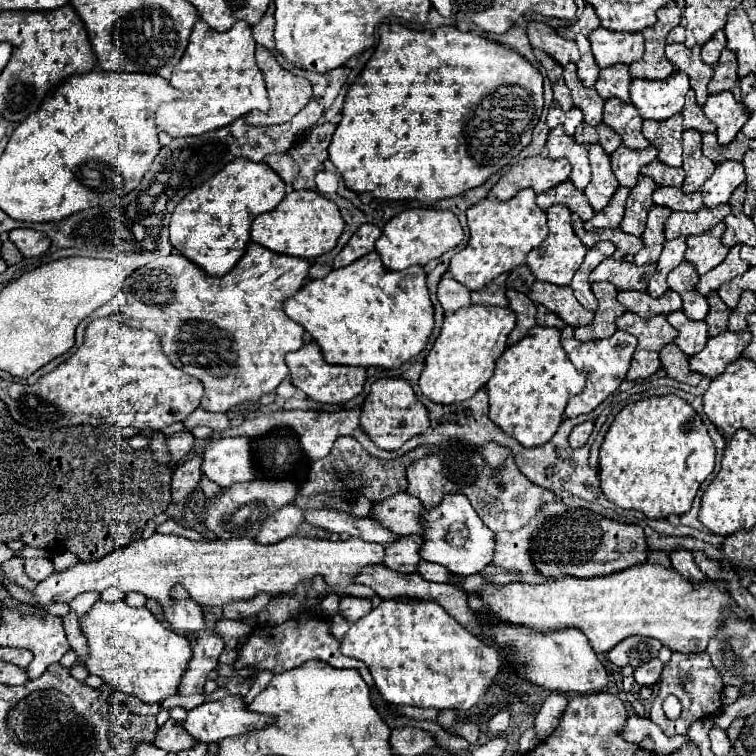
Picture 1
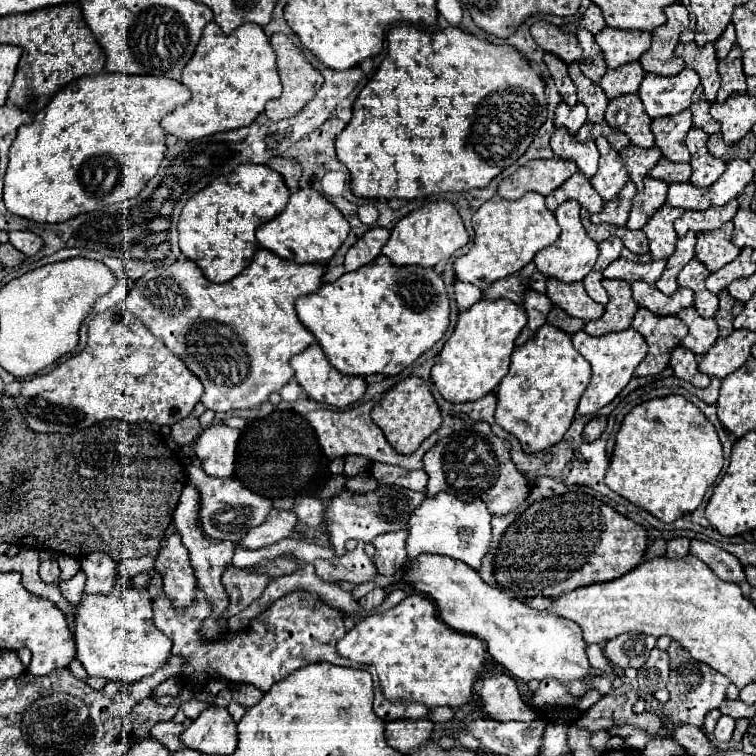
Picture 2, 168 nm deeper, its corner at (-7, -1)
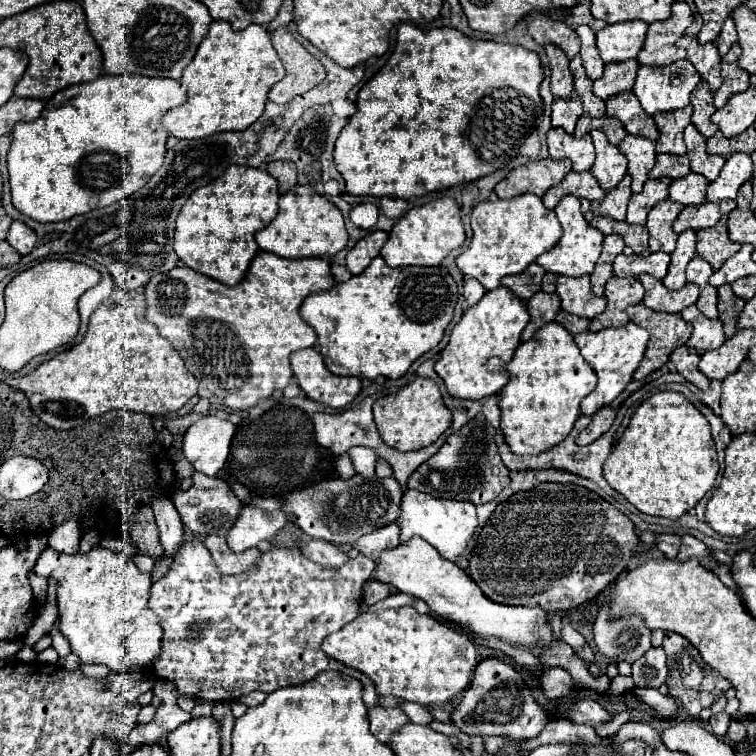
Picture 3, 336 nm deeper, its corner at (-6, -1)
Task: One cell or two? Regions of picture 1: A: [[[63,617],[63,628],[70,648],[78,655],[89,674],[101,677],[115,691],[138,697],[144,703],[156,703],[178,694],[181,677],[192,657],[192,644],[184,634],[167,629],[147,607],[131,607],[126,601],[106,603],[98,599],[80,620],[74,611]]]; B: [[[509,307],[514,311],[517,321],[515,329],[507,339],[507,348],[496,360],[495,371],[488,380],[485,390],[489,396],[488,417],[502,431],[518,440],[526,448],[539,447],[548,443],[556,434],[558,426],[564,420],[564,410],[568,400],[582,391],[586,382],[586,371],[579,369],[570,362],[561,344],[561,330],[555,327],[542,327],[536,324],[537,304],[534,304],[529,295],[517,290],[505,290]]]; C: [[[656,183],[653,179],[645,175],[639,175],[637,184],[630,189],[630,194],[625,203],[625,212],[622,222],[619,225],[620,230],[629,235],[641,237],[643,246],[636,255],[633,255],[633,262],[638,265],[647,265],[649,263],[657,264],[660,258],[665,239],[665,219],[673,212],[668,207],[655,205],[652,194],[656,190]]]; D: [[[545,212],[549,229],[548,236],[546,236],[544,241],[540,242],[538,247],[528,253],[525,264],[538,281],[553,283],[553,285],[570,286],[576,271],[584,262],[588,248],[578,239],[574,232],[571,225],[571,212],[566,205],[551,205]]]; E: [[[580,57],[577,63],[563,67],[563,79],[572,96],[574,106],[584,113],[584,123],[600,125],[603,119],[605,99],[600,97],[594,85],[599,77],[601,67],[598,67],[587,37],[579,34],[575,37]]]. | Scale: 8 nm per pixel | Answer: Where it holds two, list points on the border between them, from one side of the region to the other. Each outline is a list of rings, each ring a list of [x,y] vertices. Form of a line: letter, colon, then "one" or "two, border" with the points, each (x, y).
A: two, border (79, 620), (79, 629), (86, 641), (84, 664)
B: two, border (536, 325), (516, 342), (507, 346)
C: two, border (654, 203), (647, 213), (641, 236)
D: one
E: two, border (575, 63), (578, 78), (586, 86), (592, 88)

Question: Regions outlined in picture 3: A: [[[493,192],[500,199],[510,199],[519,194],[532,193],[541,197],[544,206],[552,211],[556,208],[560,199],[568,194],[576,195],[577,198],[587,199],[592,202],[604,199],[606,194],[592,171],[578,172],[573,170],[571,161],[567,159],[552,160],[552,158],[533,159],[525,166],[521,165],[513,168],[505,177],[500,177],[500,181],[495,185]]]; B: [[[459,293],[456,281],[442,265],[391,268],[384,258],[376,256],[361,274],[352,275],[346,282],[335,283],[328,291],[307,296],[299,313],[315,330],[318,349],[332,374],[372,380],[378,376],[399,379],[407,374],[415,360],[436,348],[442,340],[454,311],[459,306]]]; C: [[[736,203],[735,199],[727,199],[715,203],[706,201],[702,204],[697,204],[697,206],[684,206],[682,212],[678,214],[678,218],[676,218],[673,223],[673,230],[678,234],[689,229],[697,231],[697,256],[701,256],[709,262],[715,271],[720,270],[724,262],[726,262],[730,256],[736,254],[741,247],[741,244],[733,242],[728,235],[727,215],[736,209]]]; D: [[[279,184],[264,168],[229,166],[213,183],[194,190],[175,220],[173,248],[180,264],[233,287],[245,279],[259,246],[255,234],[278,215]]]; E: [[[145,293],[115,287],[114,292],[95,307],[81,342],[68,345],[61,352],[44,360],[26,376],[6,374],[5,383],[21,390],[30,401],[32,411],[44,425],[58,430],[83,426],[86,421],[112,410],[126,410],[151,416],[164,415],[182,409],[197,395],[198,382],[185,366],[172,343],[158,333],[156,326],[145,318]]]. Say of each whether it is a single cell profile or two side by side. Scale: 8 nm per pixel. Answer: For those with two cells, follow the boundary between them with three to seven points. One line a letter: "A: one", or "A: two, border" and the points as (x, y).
A: two, border (572, 170), (558, 184), (549, 188), (540, 196)
B: one
C: two, border (726, 215), (710, 227), (696, 230)
D: one
E: one

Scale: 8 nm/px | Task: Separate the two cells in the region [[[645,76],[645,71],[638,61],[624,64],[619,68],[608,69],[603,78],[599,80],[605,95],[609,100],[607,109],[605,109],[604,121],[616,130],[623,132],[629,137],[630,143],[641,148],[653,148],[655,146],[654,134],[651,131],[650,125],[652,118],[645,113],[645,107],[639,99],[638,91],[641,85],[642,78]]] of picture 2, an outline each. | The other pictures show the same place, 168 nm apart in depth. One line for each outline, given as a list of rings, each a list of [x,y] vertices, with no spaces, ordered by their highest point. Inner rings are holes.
[[[635,61],[619,68],[608,69],[598,84],[608,100],[611,100],[625,94],[638,94],[644,76],[645,71],[641,64]]]
[[[625,94],[609,100],[604,121],[629,137],[630,143],[641,148],[655,146],[650,125],[652,118],[645,113],[638,94]]]

